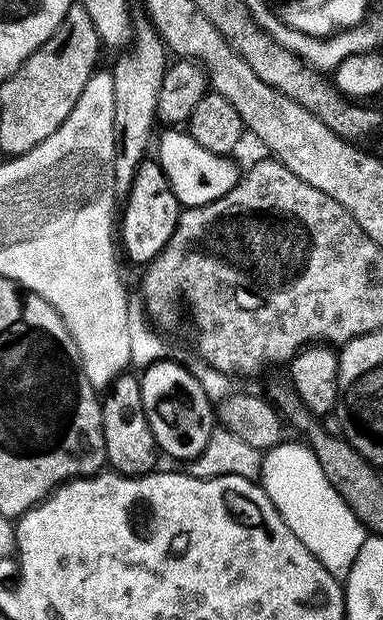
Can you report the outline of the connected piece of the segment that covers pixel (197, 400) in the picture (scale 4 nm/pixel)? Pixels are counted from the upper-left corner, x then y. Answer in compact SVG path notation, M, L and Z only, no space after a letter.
M173 359L158 361L141 374L144 411L152 423L152 435L159 450L170 457L196 458L201 455L216 428L216 409L195 376Z

